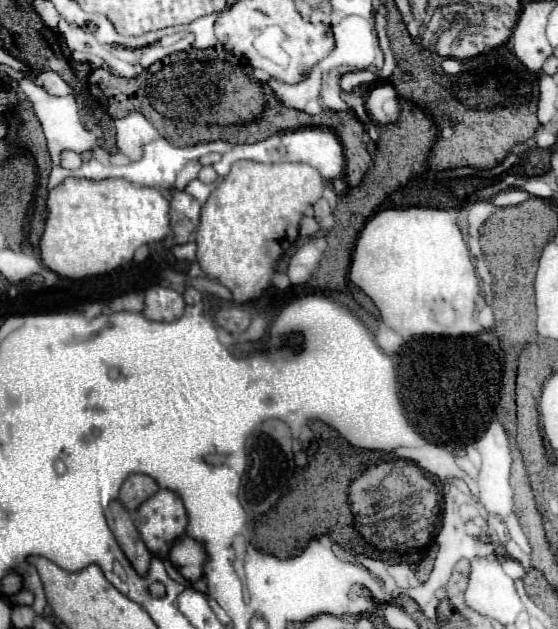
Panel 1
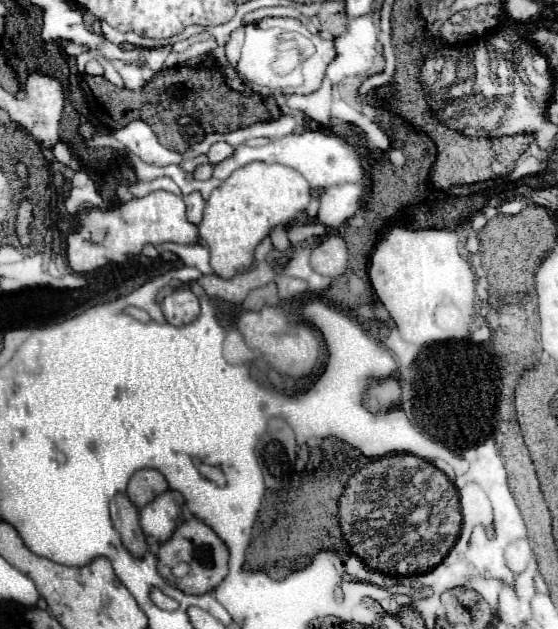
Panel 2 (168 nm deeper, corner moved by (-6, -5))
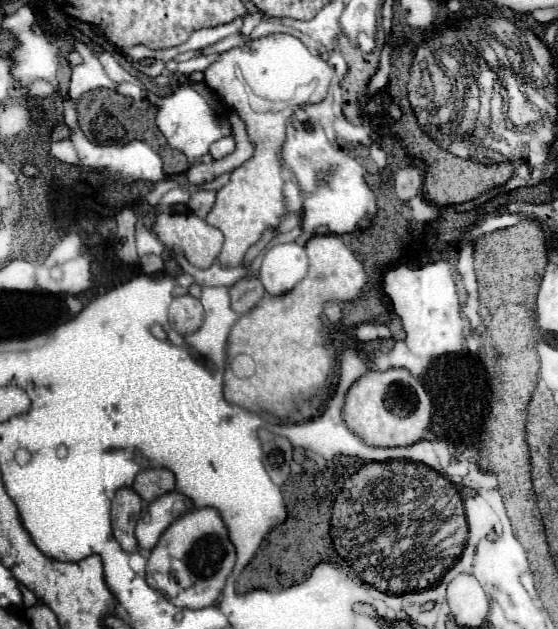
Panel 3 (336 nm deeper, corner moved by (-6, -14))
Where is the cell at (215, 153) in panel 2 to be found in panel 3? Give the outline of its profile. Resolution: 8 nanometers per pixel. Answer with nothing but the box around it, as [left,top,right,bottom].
[209,138,235,160]

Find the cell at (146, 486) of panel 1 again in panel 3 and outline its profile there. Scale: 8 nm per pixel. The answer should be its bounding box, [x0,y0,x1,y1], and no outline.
[133,468,175,502]

